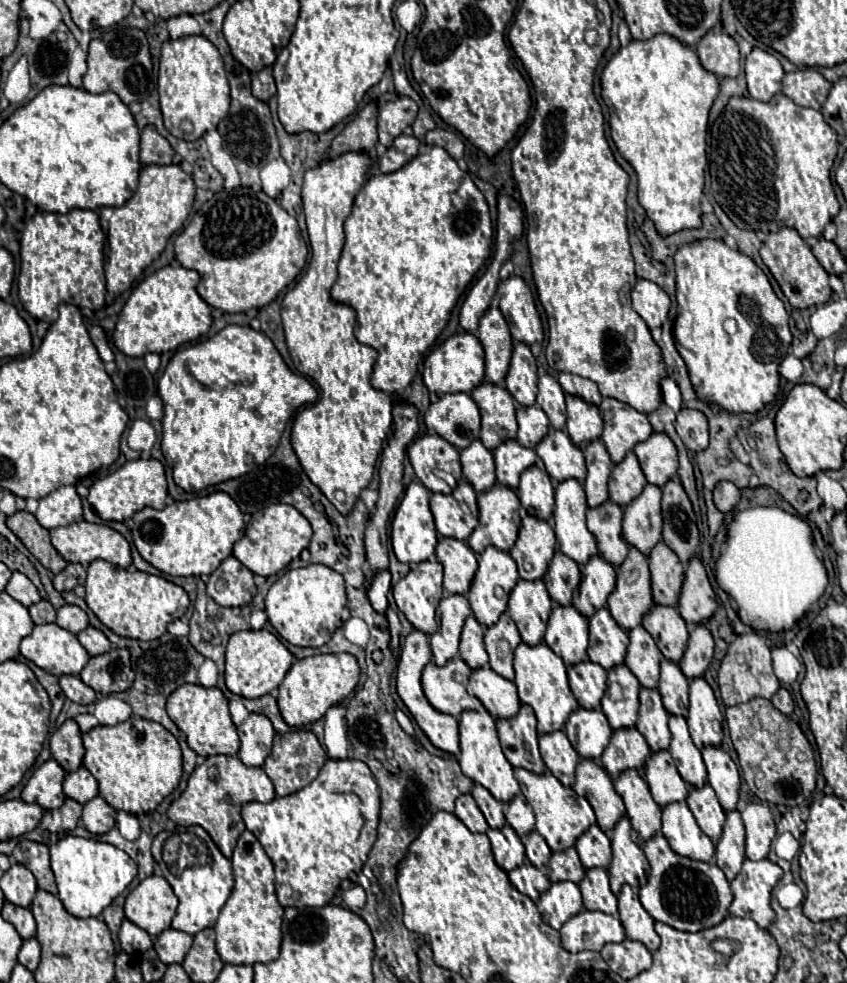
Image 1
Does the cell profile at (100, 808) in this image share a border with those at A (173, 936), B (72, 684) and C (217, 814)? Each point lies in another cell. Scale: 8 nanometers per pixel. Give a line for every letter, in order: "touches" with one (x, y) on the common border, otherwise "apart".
A: apart
B: apart
C: apart

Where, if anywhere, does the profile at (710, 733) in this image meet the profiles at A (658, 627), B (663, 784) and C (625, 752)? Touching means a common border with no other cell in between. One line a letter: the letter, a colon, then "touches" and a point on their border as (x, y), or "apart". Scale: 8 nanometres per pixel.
A: apart
B: apart
C: apart

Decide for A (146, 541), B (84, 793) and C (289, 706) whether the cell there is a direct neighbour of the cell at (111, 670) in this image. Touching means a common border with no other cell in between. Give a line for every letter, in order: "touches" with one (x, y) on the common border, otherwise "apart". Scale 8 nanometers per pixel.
A: apart
B: apart
C: apart

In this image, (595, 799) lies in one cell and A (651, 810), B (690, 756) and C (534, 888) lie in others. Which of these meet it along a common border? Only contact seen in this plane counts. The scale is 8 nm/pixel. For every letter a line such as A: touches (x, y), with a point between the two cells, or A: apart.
A: touches (620, 797)
B: apart
C: apart

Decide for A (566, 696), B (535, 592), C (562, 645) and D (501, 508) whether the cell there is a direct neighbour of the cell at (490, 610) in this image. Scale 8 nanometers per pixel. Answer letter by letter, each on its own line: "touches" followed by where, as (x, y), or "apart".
A: apart
B: touches (509, 594)
C: apart
D: touches (494, 547)

